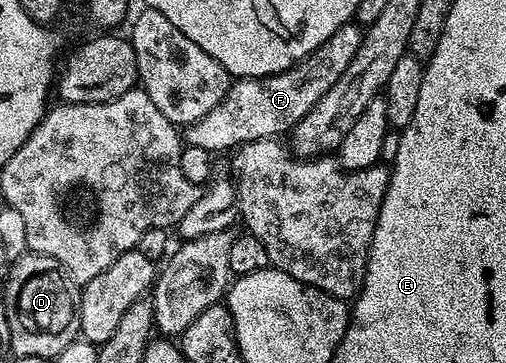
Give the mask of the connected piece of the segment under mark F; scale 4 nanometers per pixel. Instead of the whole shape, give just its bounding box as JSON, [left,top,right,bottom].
[184,22,363,153]

